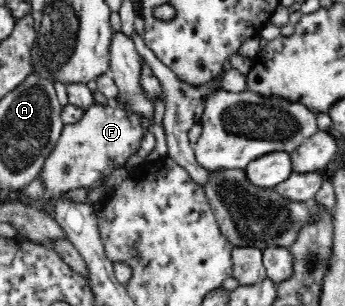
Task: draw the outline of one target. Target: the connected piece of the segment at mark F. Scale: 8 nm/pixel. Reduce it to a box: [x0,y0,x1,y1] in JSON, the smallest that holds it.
[38,103,144,196]

